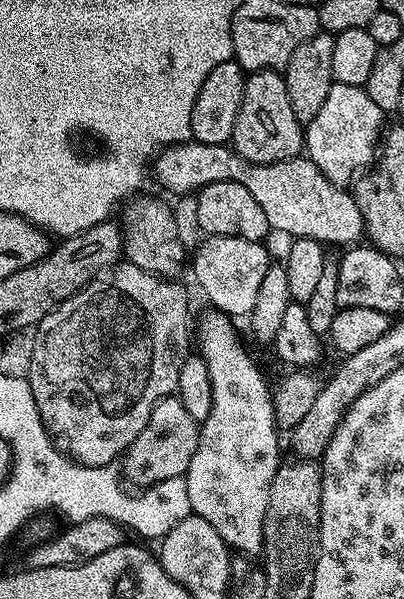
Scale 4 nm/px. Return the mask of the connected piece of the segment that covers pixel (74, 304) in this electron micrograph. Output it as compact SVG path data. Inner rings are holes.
M123 261L106 273L99 274L94 280L79 289L73 296L63 300L56 308L45 315L43 320L35 326L33 341L29 351L29 367L25 370L25 376L33 391L34 401L37 403L39 418L46 426L47 432L52 436L55 444L68 457L82 463L85 466L105 466L112 464L122 456L133 439L140 434L148 422L149 415L163 397L172 396L175 393L177 378L180 374L181 363L188 356L189 349L189 307L187 295L178 282L153 276L143 271L135 264Z

